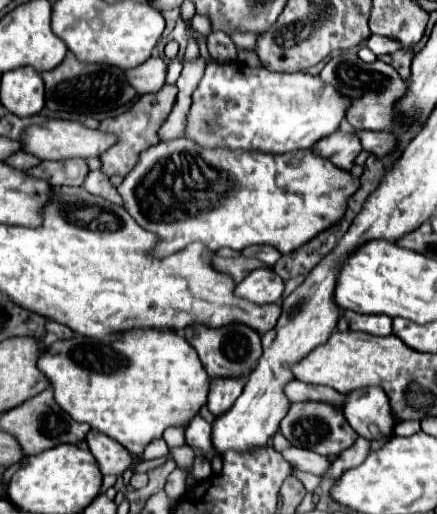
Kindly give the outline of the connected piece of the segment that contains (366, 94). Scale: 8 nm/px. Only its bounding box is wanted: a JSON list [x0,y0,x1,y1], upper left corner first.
[320,53,406,131]

